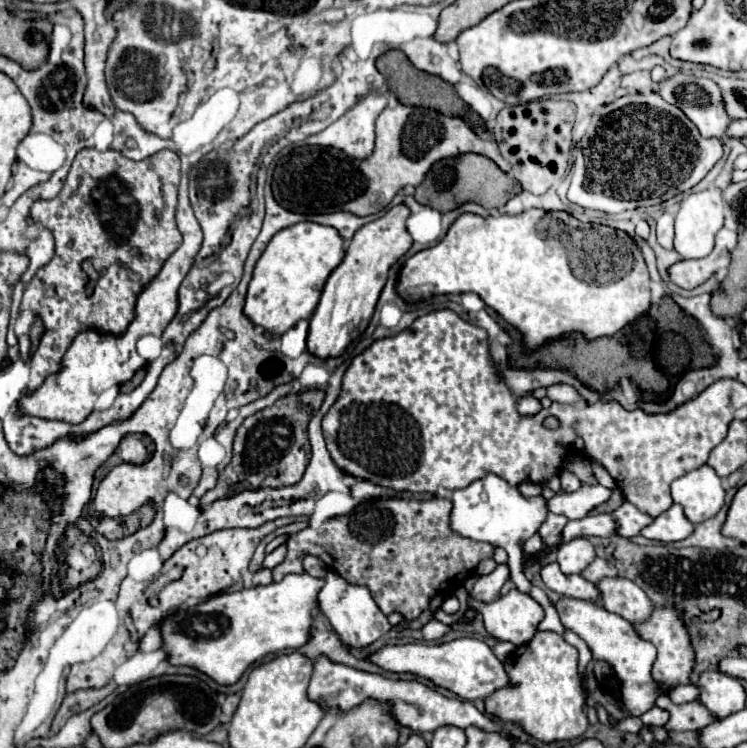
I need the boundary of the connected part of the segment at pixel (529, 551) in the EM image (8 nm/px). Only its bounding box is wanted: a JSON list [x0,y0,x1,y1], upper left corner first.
[524,533,544,555]

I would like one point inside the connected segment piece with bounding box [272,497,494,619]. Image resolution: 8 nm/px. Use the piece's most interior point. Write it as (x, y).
(403, 550)

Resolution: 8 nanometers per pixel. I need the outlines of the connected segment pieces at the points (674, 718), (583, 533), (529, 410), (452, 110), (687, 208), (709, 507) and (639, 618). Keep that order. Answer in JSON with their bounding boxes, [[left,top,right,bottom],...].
[[656,695,718,731],[560,513,616,543],[518,393,542,415],[376,49,484,131],[674,187,724,259],[672,465,724,523],[596,577,654,623]]

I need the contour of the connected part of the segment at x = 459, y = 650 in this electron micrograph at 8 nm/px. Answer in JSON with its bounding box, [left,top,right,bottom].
[368,637,508,701]

